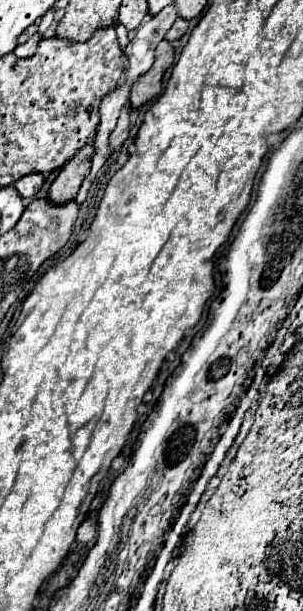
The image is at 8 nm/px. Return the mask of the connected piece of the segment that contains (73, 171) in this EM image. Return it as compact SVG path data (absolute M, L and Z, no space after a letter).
M86 145L84 149L80 149L74 159L70 159L62 169L60 169L60 175L58 179L52 183L50 187L50 193L48 193L48 199L50 203L54 205L64 205L64 203L70 203L76 199L78 195L78 189L84 181L84 177L90 173L90 159L92 159L92 153L94 153L94 145Z

